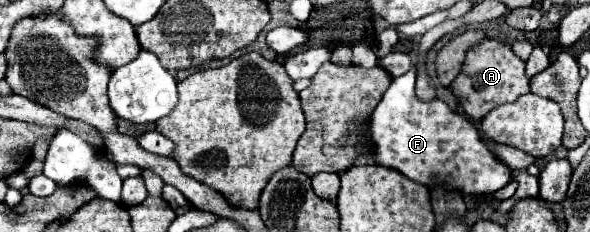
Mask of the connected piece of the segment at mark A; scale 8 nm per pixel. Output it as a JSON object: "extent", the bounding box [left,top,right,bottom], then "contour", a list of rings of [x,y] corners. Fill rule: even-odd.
{"extent":[451,38,529,120],"contour":[[[485,38],[475,44],[471,52],[467,52],[467,60],[463,62],[459,76],[453,80],[451,90],[471,120],[483,120],[483,116],[487,116],[493,108],[507,102],[515,102],[519,96],[529,92],[525,62],[513,54],[509,44],[497,38]]]}

